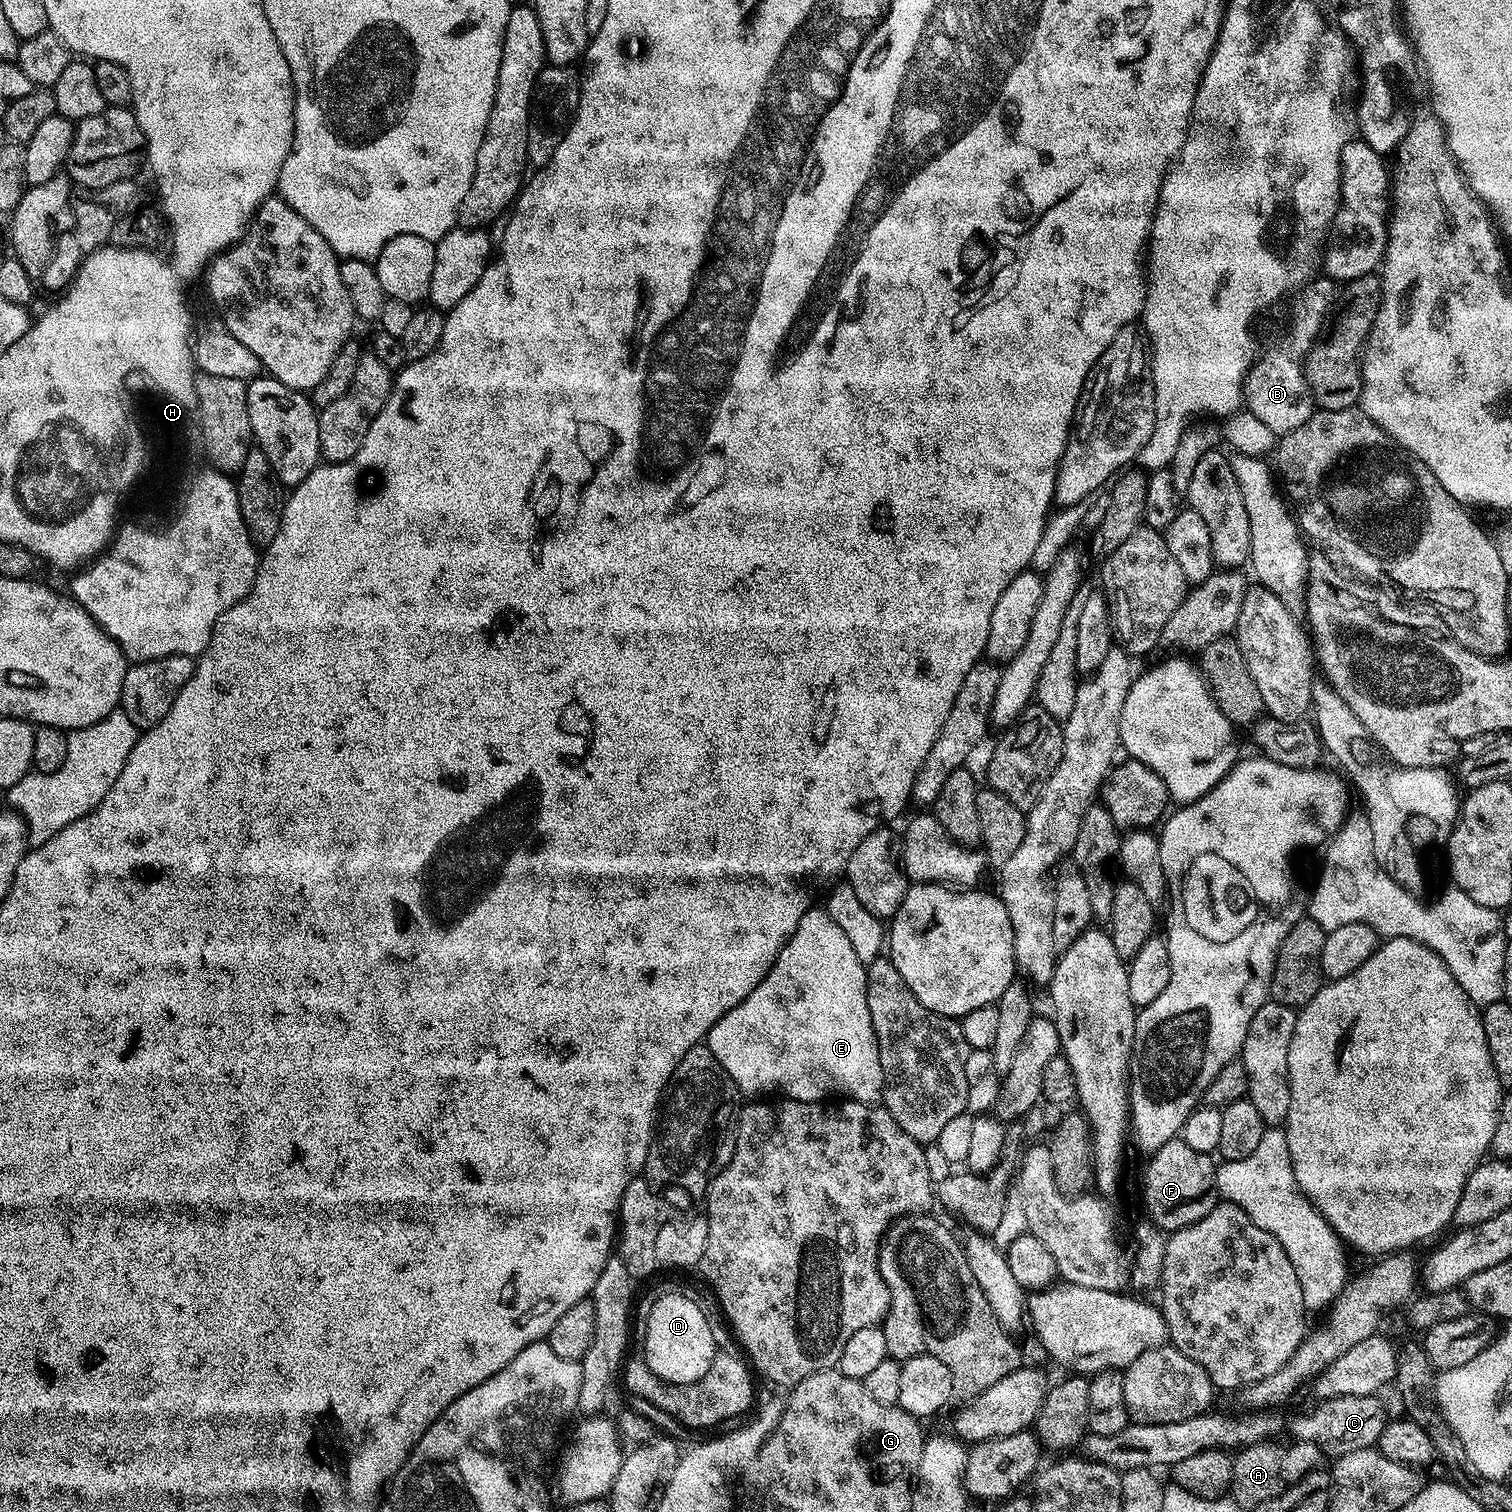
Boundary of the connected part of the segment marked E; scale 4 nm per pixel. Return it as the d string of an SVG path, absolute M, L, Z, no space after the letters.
M813 906L802 914L802 922L798 922L798 930L786 942L786 946L778 954L774 966L762 978L762 982L745 1000L734 1010L730 1010L708 1031L706 1043L708 1049L722 1062L722 1070L734 1078L734 1082L739 1086L741 1093L748 1098L756 1098L759 1092L776 1092L780 1091L781 1097L789 1100L810 1100L813 1102L824 1102L829 1098L847 1098L857 1100L863 1104L876 1104L881 1099L884 1091L884 1071L882 1062L878 1058L878 1042L876 1041L876 1031L870 1022L870 1006L866 1002L866 990L868 989L868 970L865 964L860 961L858 954L854 954L854 946L850 946L846 933L830 918L830 914L823 907Z

